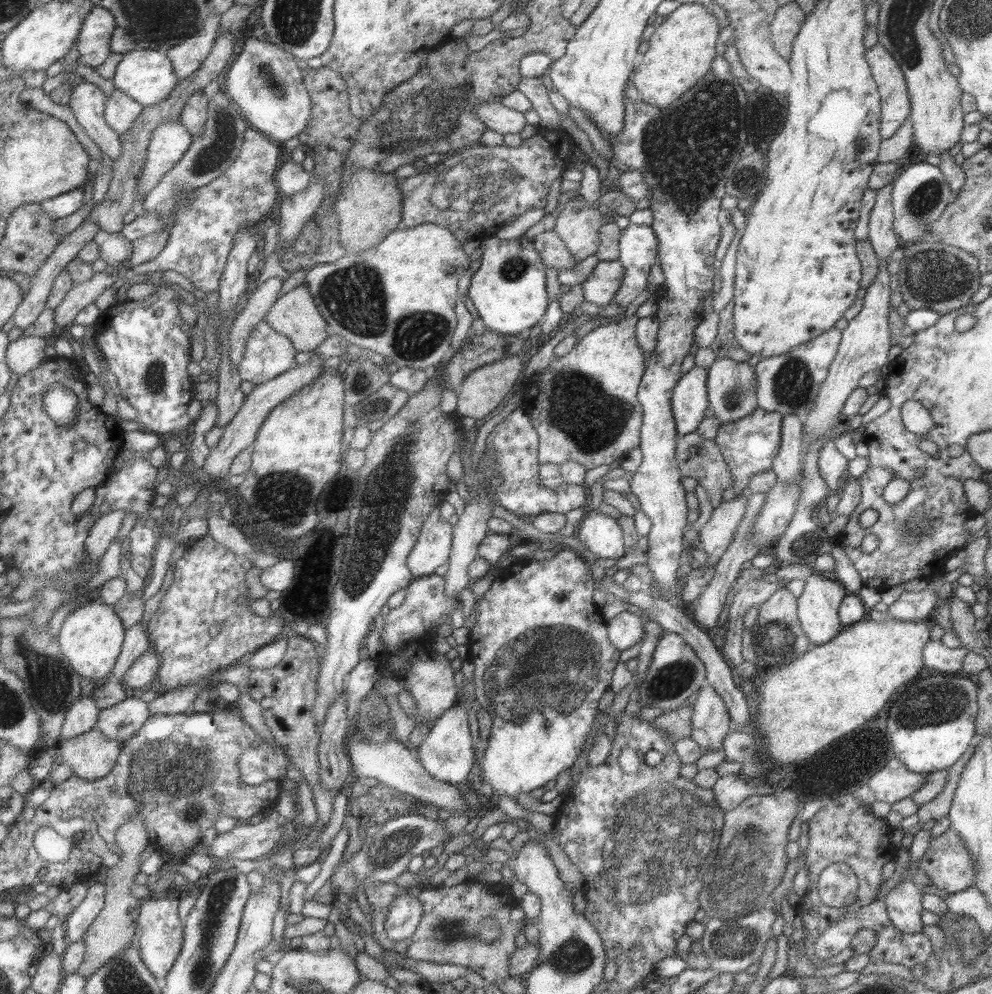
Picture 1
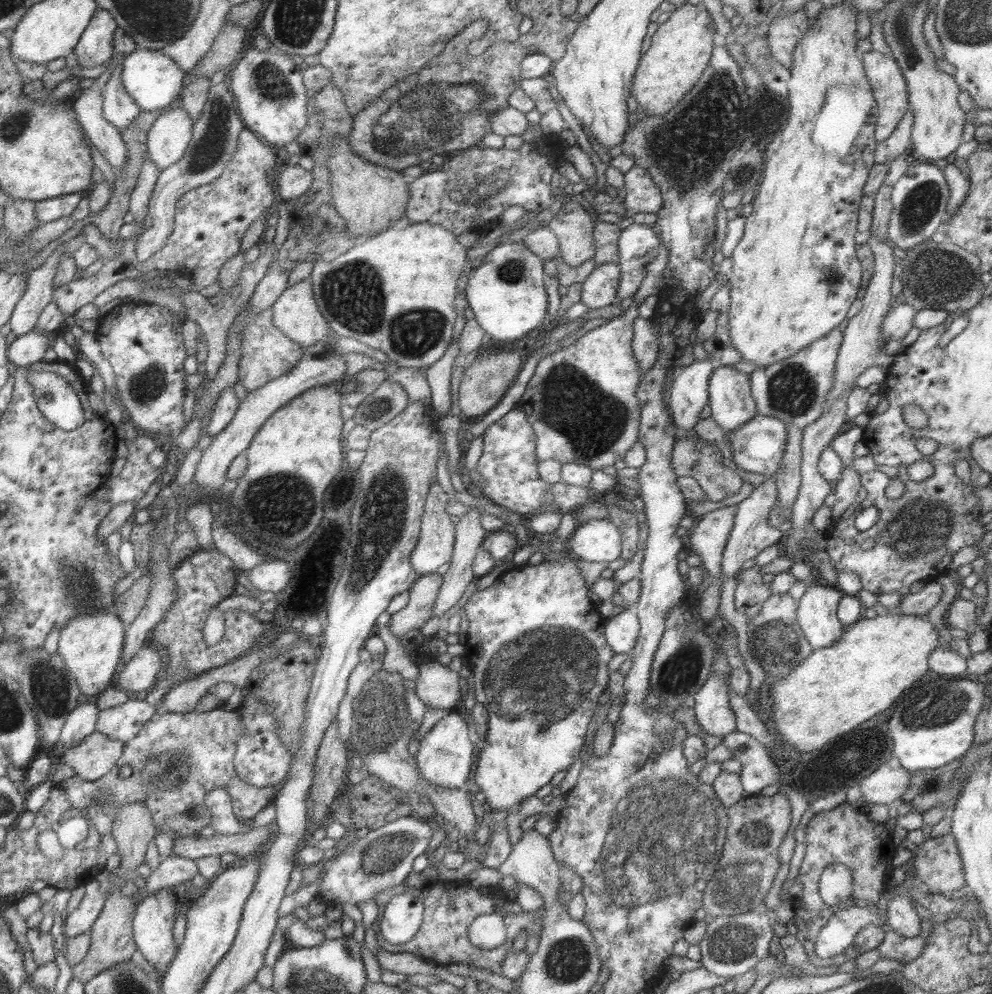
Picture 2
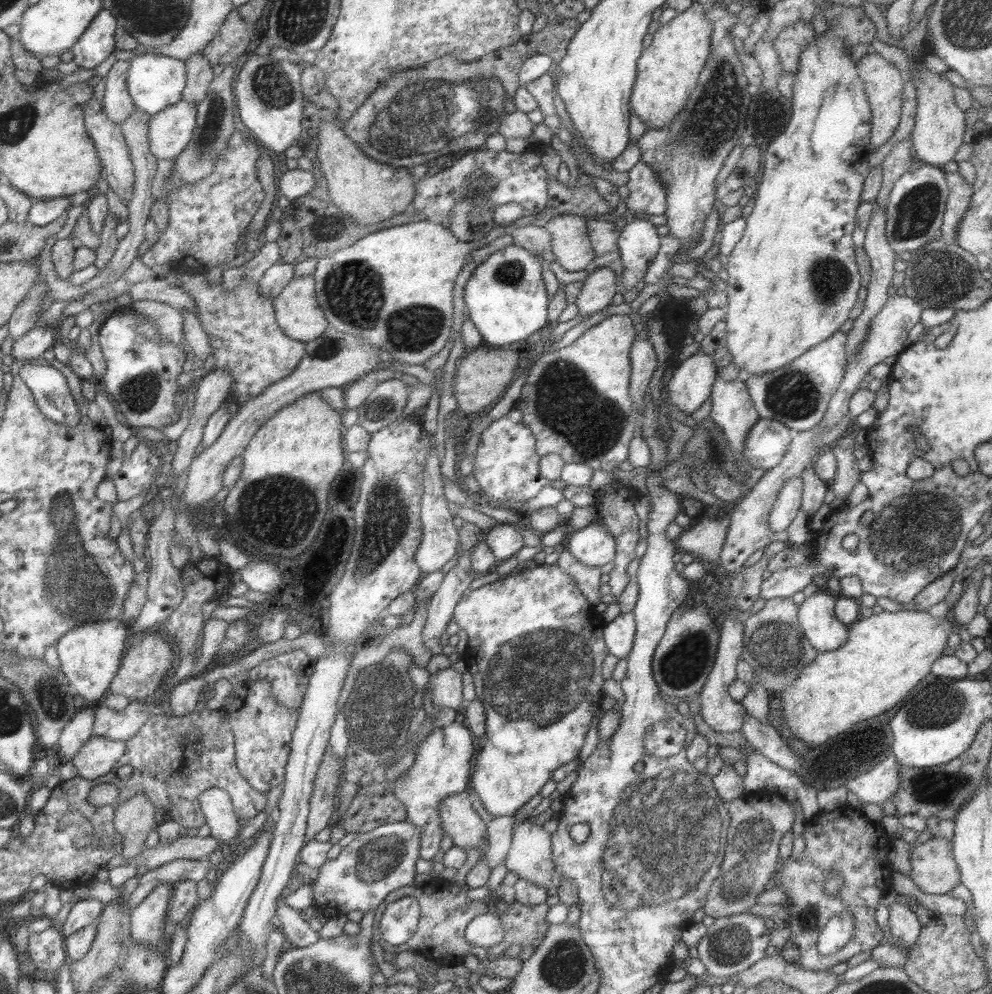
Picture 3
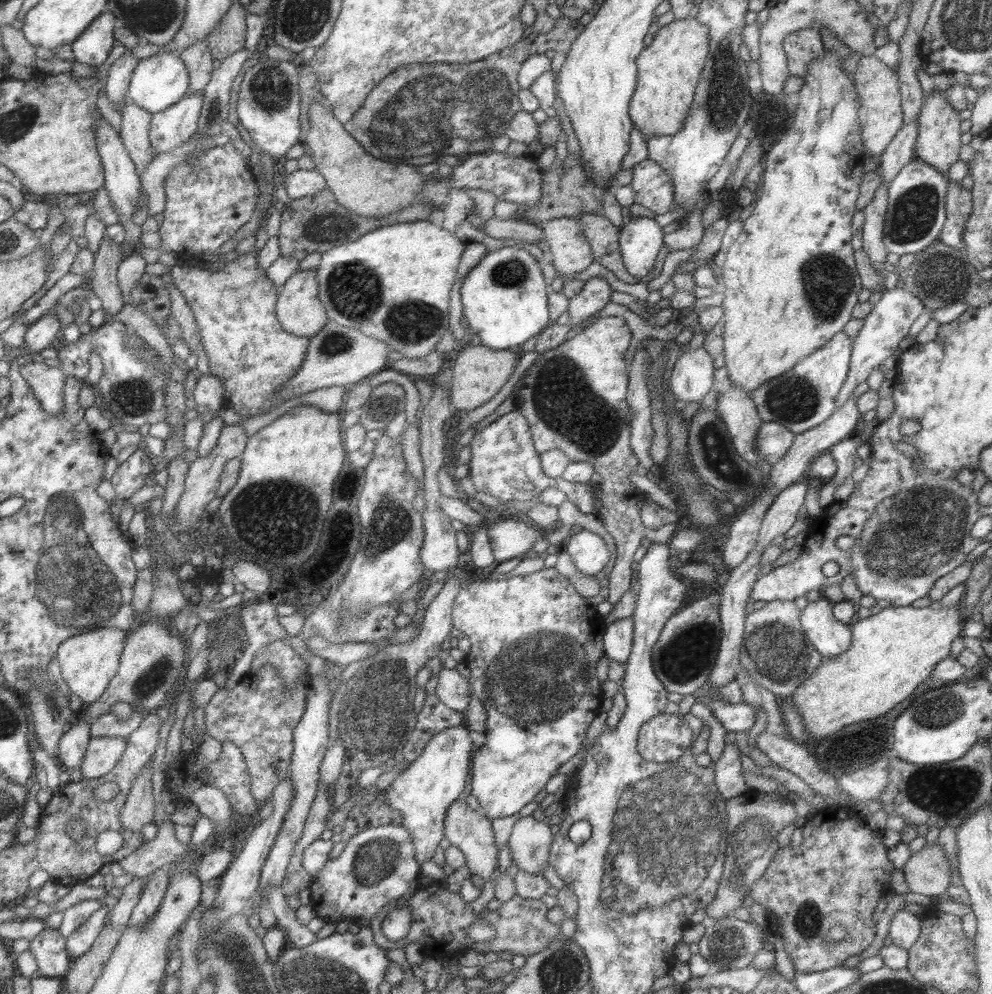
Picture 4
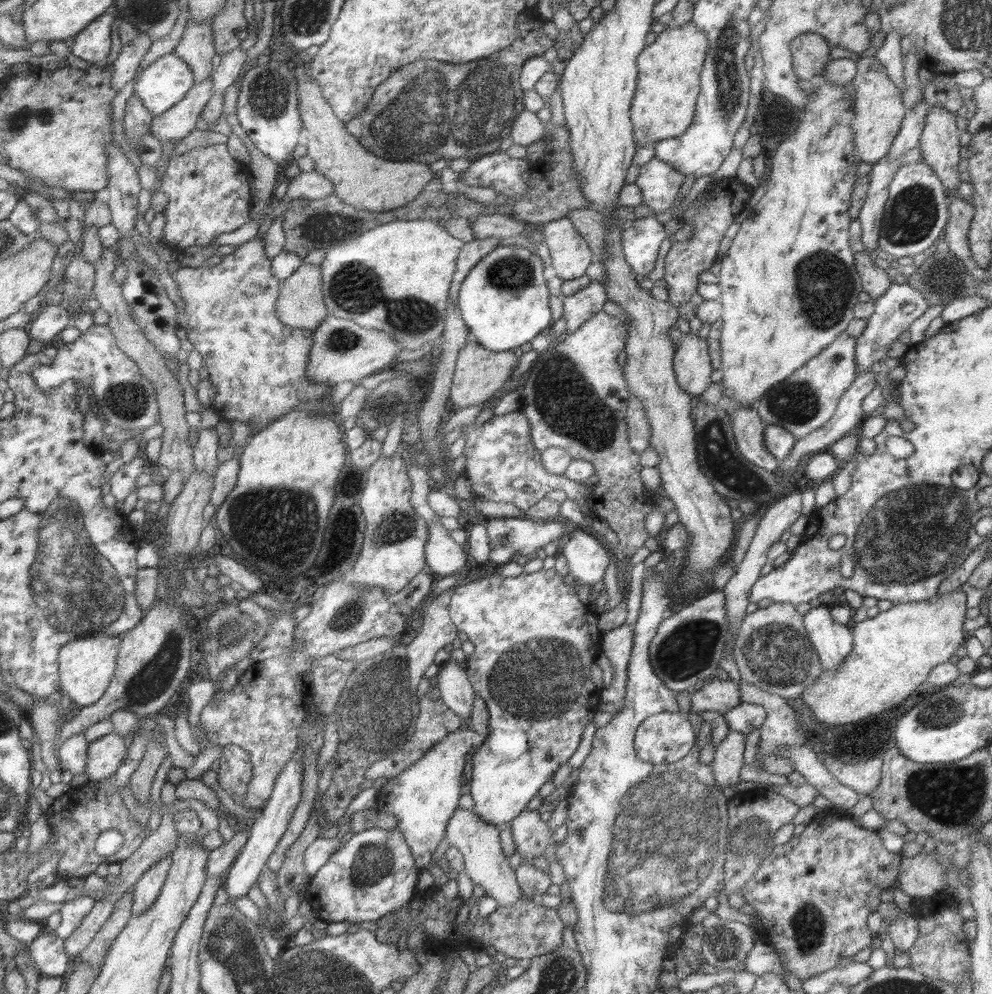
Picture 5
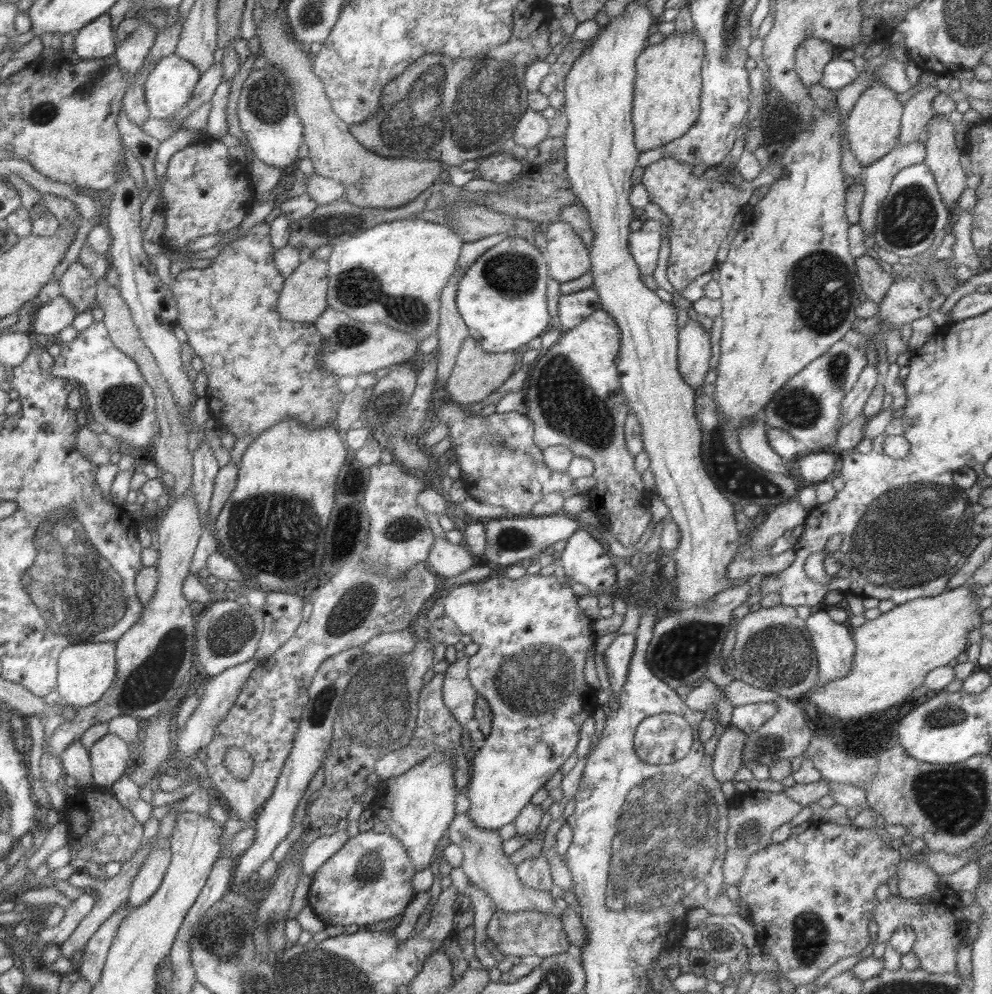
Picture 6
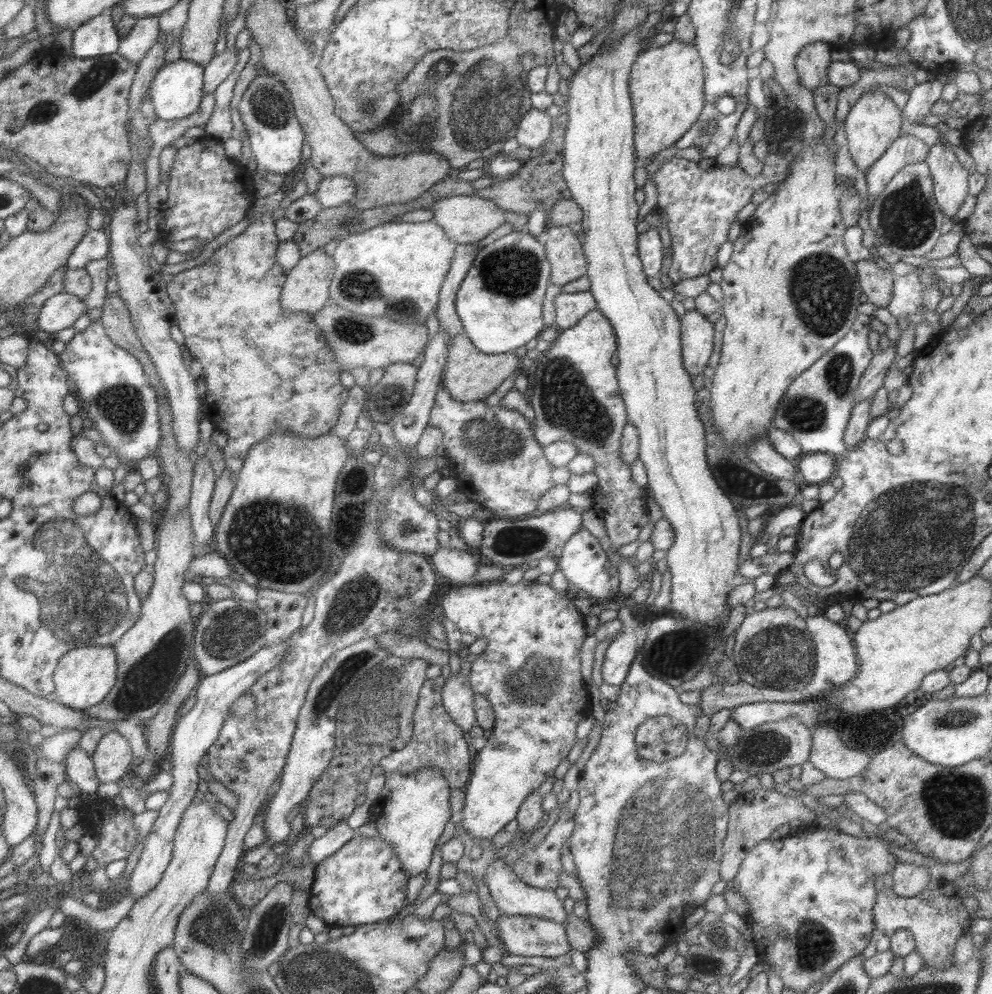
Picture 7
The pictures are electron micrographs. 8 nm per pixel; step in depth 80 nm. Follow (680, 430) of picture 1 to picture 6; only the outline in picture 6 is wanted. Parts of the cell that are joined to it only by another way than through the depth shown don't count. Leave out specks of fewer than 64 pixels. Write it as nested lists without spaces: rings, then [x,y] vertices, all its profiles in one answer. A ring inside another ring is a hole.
[[[688,319],[678,330],[677,370],[682,379],[695,390],[703,386],[703,378],[709,370],[710,333],[697,321]]]

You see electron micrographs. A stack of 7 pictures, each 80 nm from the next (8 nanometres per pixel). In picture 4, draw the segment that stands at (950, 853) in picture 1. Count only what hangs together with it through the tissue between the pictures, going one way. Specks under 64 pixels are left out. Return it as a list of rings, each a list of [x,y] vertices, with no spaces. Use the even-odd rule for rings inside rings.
[[[937,841],[926,843],[920,850],[911,853],[902,872],[908,884],[908,892],[929,897],[945,893],[951,878],[949,862]]]

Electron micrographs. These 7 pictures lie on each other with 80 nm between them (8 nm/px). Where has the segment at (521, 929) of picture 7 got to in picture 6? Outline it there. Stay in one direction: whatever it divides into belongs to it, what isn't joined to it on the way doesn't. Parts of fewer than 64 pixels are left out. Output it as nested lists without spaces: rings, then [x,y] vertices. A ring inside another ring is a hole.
[[[495,909],[486,926],[486,937],[507,958],[537,956],[545,958],[568,950],[570,942],[559,916],[534,910],[503,912]]]

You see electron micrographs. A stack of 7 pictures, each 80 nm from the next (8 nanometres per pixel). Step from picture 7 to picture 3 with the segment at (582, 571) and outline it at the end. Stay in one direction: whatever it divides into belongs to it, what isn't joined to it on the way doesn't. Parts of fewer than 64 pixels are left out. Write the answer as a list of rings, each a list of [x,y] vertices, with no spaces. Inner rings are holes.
[[[589,524],[577,531],[570,530],[564,545],[577,562],[589,568],[599,568],[615,557],[615,540],[611,532],[599,524]]]

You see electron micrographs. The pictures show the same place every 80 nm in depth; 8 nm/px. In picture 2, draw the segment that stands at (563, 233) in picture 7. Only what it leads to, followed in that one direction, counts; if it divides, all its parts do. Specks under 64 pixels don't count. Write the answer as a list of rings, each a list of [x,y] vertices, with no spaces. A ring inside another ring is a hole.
[[[567,201],[546,227],[557,237],[560,262],[577,266],[594,256],[592,230],[597,221],[591,218],[582,201]]]

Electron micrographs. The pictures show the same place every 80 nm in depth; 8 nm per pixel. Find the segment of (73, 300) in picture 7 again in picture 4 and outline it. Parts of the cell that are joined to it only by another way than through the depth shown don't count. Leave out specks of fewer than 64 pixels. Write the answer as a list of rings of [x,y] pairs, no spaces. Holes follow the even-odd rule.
[[[52,311],[30,325],[24,346],[35,353],[51,346],[57,346],[60,344],[62,330],[59,318],[55,315],[55,311]]]

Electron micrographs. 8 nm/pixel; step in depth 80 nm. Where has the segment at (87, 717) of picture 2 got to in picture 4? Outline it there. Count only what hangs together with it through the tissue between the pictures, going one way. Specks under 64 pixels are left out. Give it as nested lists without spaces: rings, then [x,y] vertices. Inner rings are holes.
[[[75,720],[61,738],[56,759],[62,768],[80,768],[91,737],[89,725]]]

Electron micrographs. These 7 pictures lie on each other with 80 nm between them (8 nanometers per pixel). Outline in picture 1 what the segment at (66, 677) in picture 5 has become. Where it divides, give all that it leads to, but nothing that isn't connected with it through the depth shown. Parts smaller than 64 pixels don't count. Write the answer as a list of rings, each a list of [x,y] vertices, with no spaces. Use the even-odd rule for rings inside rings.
[[[98,598],[81,603],[70,611],[58,636],[59,644],[65,656],[71,661],[71,666],[81,678],[95,678],[95,686],[107,678],[121,654],[125,639],[125,626],[121,626],[118,613]]]

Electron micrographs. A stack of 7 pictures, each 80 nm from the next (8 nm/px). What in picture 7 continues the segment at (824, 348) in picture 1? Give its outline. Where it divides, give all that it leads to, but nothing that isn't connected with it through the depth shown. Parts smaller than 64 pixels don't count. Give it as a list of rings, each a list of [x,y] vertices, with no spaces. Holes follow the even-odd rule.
[[[858,314],[852,326],[824,355],[796,376],[777,402],[770,424],[788,432],[806,453],[827,453],[841,457],[847,446],[842,441],[845,425],[854,402],[852,392],[857,388],[864,368],[871,360],[867,347],[868,324],[872,316]]]

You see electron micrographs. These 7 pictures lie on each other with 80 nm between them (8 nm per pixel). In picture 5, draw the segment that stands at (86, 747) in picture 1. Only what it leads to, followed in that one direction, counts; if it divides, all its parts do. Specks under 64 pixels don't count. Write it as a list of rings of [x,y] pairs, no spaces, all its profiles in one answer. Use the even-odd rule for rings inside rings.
[[[109,733],[90,742],[87,747],[86,771],[88,781],[97,782],[113,776],[123,764],[128,749],[128,739]]]

